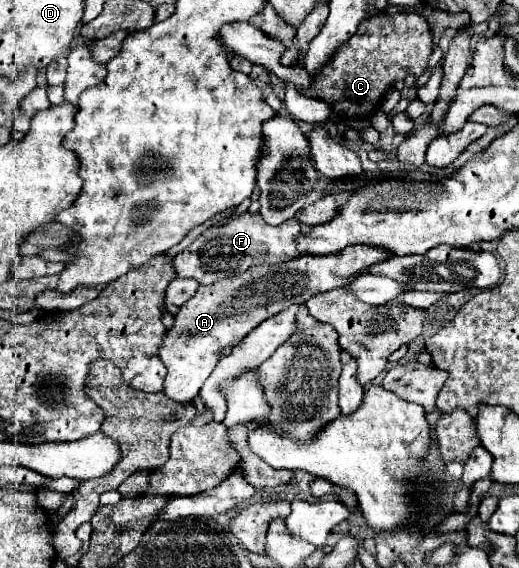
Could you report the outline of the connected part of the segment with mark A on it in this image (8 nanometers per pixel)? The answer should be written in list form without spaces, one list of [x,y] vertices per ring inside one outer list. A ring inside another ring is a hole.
[[[348,245],[344,251],[334,255],[304,255],[280,265],[262,263],[212,285],[200,285],[198,293],[180,307],[172,329],[168,329],[158,349],[158,355],[168,369],[162,393],[176,403],[192,401],[204,381],[212,375],[220,357],[232,351],[240,339],[244,339],[244,335],[264,319],[288,309],[290,305],[304,305],[316,293],[344,287],[352,275],[366,273],[372,263],[384,259],[388,259],[388,255],[378,247]]]

